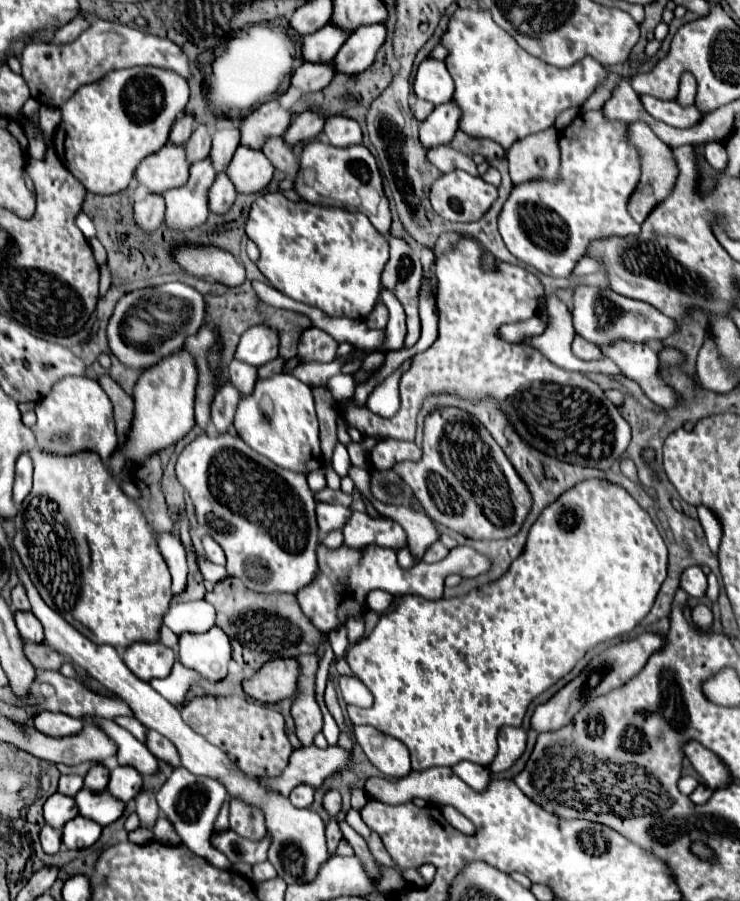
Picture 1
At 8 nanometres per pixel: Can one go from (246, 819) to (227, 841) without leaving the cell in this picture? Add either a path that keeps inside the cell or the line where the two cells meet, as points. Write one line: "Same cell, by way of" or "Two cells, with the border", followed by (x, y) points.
Two cells, with the border (229, 830), (237, 832), (237, 835), (243, 836), (246, 840), (251, 840), (254, 842), (258, 842), (260, 838), (265, 838), (266, 836)

